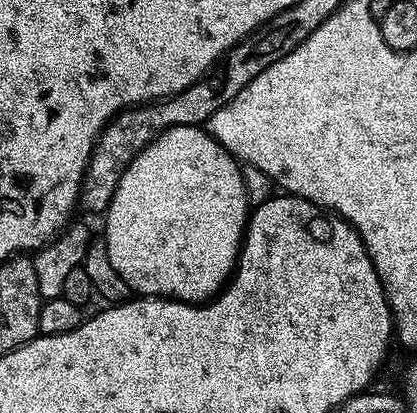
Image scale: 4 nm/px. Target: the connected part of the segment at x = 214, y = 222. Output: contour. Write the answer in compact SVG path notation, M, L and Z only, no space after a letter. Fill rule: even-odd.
M200 124L172 126L169 130L158 134L154 141L146 146L144 150L137 157L133 158L133 161L127 167L127 171L123 171L123 179L119 179L119 187L115 187L115 195L111 199L109 208L105 210L103 214L103 220L105 220L105 253L109 256L109 265L115 272L121 276L121 281L129 289L134 289L134 294L143 297L164 297L166 299L172 299L175 301L188 301L190 303L204 303L217 296L222 289L229 283L229 278L233 276L237 268L237 259L241 256L241 242L245 239L245 227L249 224L249 214L251 212L251 204L249 205L249 193L245 190L245 177L241 174L242 166L239 164L237 158L233 157L221 146L209 133L208 128L202 127Z

